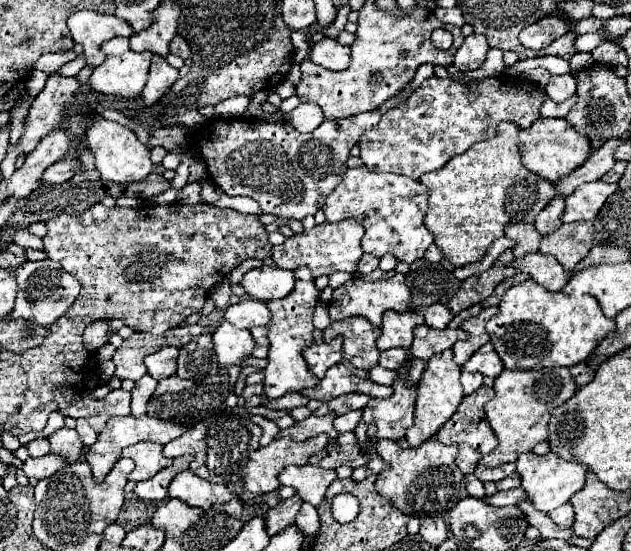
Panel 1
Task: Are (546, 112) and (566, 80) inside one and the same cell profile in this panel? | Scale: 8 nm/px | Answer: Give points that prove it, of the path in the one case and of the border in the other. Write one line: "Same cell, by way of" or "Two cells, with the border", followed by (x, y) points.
Two cells, with the border (547, 97), (553, 100), (553, 102), (561, 103), (565, 102), (565, 100), (568, 100), (574, 93), (576, 93)

